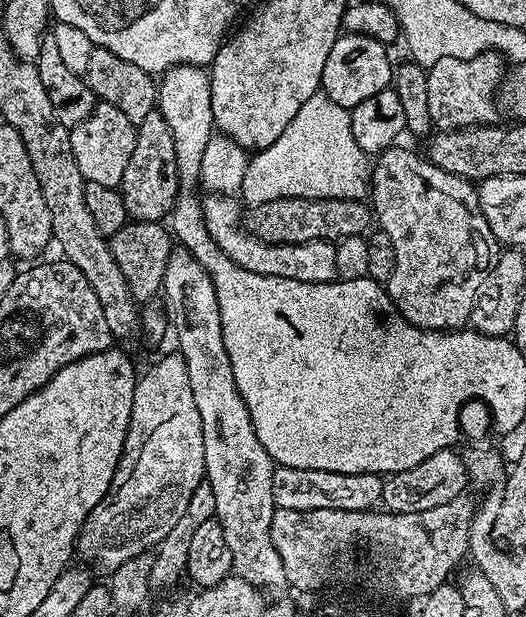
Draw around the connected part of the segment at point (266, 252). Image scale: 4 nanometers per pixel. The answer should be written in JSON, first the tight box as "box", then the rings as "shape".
{"box":[202,195,339,283],"shape":[[[233,195],[205,196],[202,216],[212,241],[224,249],[236,265],[248,269],[248,273],[260,273],[268,277],[288,277],[305,283],[333,283],[339,278],[336,265],[336,246],[331,240],[304,241],[303,243],[265,243],[244,226],[243,204]]]}

